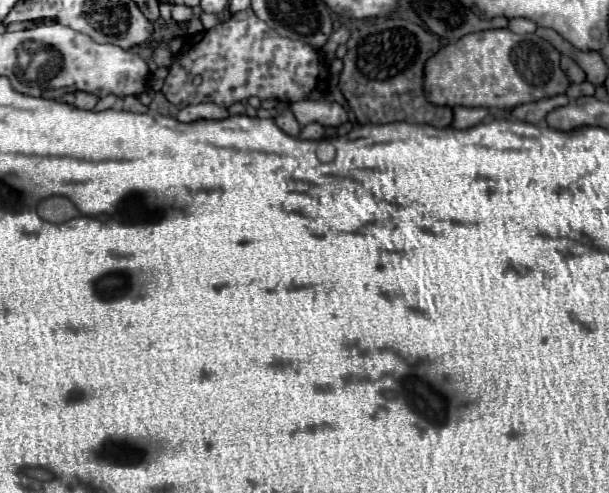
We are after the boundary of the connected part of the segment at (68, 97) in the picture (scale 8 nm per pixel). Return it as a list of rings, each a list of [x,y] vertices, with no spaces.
[[[72,92],[72,94],[64,94],[60,100],[62,100],[62,102],[66,102],[66,104],[70,104],[70,106],[74,106],[74,108],[80,108],[80,110],[92,110],[92,108],[94,108],[94,104],[98,102],[98,98],[96,98],[96,96],[86,94],[86,92]]]

